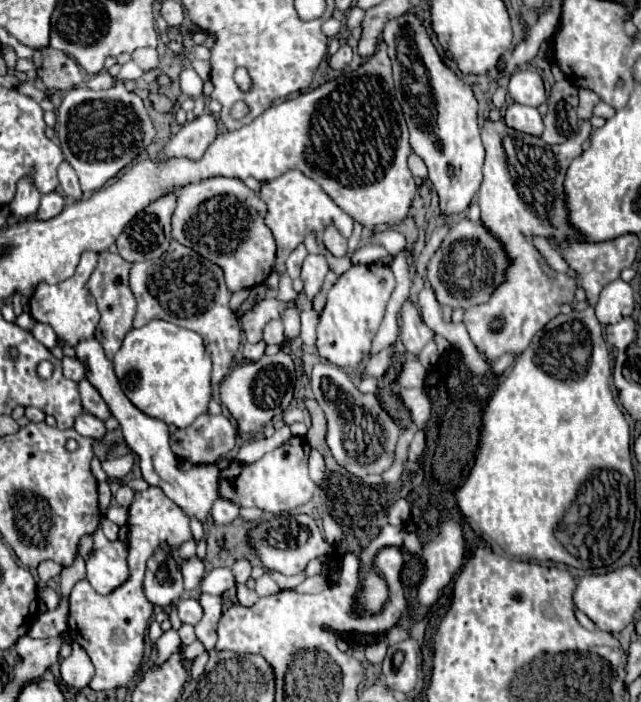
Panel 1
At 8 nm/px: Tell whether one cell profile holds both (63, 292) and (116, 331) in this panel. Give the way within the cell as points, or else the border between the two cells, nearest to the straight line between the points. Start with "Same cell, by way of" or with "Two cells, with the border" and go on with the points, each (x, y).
Two cells, with the border (93, 338), (100, 320), (100, 312), (98, 311), (97, 304), (95, 304), (94, 297), (91, 296), (90, 292), (87, 292), (87, 282), (90, 278)

